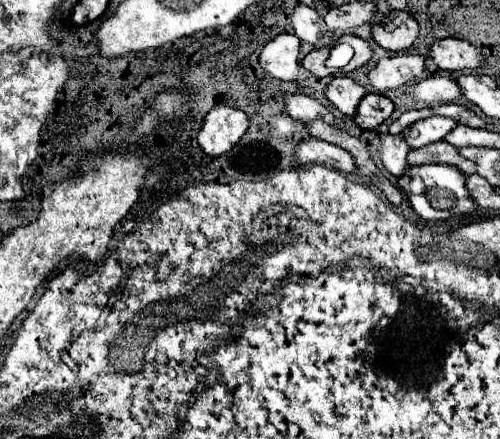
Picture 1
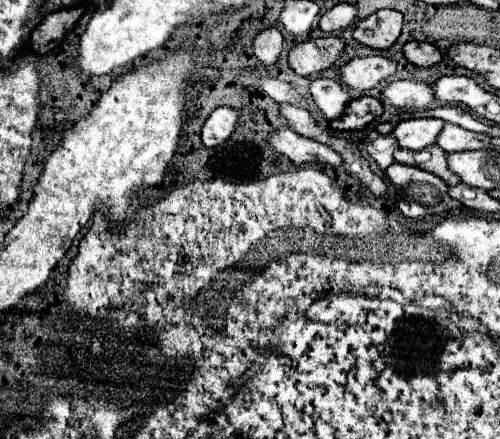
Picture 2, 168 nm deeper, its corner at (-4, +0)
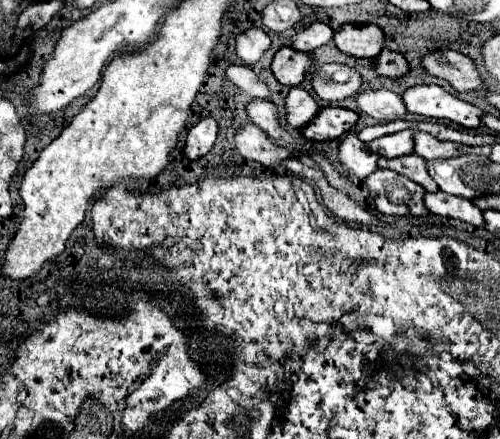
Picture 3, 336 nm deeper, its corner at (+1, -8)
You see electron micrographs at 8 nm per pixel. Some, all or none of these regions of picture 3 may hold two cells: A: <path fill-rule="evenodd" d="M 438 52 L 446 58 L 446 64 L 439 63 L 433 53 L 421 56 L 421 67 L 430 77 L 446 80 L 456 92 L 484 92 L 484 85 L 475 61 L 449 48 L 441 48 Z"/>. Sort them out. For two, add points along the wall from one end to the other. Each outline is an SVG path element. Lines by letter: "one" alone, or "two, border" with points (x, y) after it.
A: one

